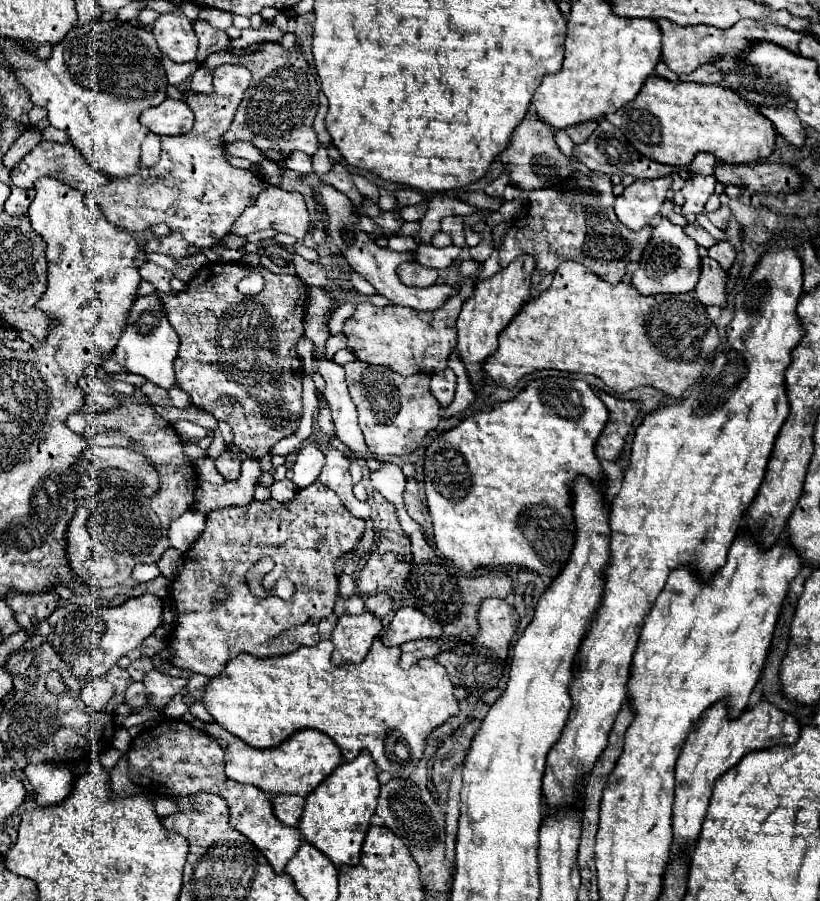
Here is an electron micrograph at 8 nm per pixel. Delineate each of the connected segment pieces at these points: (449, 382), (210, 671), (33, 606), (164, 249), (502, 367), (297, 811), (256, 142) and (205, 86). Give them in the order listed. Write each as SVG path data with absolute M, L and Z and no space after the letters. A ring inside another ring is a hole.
M451 368L431 376L431 394L437 398L441 408L447 408L455 398L455 374Z
M321 482L311 484L295 494L293 500L281 504L275 500L269 502L251 502L241 508L221 508L213 510L207 518L207 526L203 536L183 554L183 570L179 580L173 580L171 596L177 608L175 628L169 636L169 648L173 650L171 664L177 668L191 670L195 674L203 674L207 678L217 678L229 660L237 654L253 654L259 658L269 656L285 656L295 652L299 646L315 646L321 638L317 634L317 626L323 618L333 614L333 604L337 600L337 574L333 570L333 560L355 548L359 538L363 536L365 522L355 518L339 500L339 496L323 486ZM261 558L273 558L275 568L263 576L263 588L271 590L281 576L287 576L295 582L295 596L291 600L281 600L275 596L255 598L249 592L245 582L245 574L253 568ZM219 586L227 586L231 590L229 598L221 606L213 606L211 598Z
M11 592L5 600L9 608L15 614L17 624L21 630L27 632L27 636L35 636L37 626L47 620L55 608L57 608L57 594L47 592L47 594L21 594L21 592Z
M171 231L167 238L151 238L145 244L145 253L165 254L171 258L181 259L188 256L188 244L181 238L181 234Z
M565 262L559 264L549 290L545 290L539 298L529 300L513 322L499 334L499 350L487 358L485 374L491 376L497 386L513 388L523 376L535 370L553 368L575 374L593 374L615 392L651 386L665 392L669 398L681 398L685 388L703 374L705 364L715 354L719 344L721 338L717 328L699 300L677 300L677 294L641 296L633 284L619 282L617 286L611 286L579 262Z
M275 796L273 798L273 812L285 826L297 826L301 812L303 812L303 798L301 796Z
M267 42L245 48L241 56L231 52L221 54L223 62L245 66L253 74L251 90L247 90L247 98L243 98L241 106L237 108L233 124L225 132L223 140L247 140L273 162L281 162L293 152L313 156L319 148L319 140L313 130L313 120L319 106L319 84L309 74L301 48L297 48L297 52L287 52L281 46Z
M195 70L195 74L191 76L189 86L191 86L193 92L209 94L209 90L211 90L211 74L197 74L197 70Z

